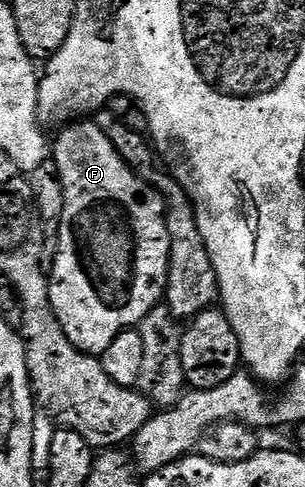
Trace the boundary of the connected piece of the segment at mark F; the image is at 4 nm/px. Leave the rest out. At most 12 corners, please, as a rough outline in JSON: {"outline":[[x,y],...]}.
{"outline":[[94,122],[53,140],[49,298],[102,357],[167,295],[158,192]]}

